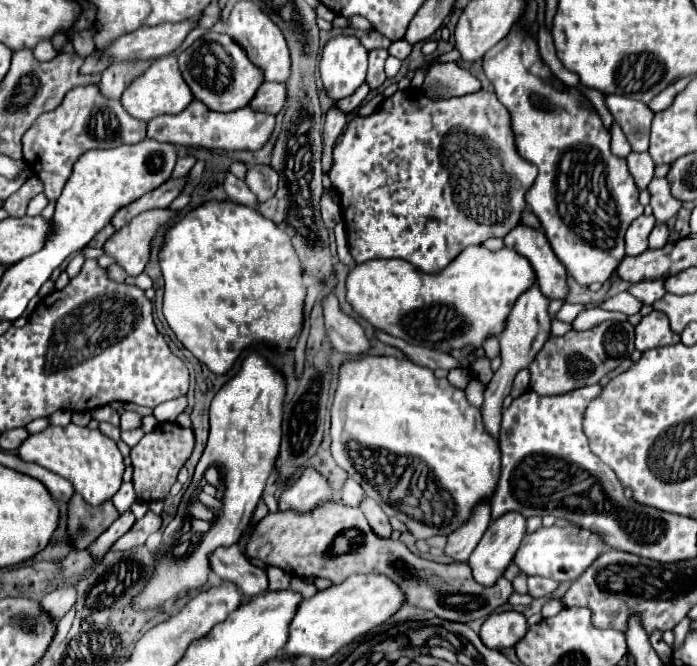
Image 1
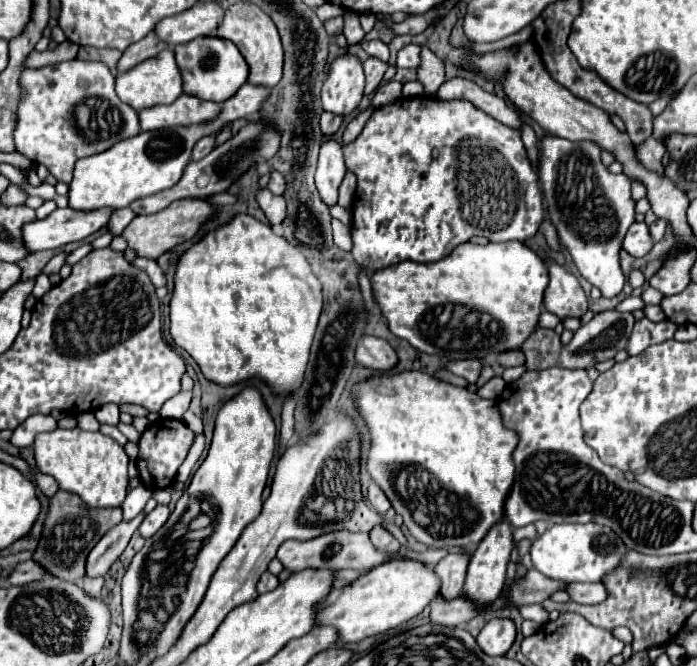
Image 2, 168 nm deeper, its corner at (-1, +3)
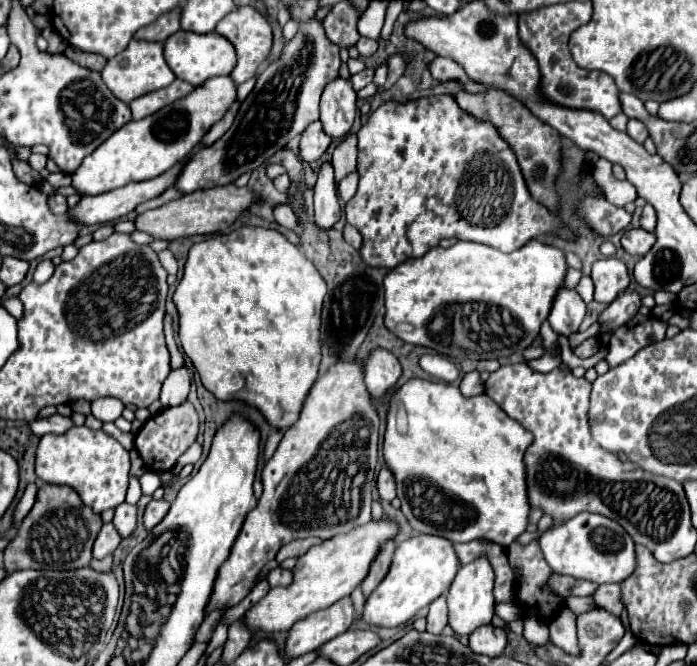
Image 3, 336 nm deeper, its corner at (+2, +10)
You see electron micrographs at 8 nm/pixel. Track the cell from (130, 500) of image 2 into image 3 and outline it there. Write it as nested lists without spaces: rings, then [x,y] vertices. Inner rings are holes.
[[[127,502],[119,504],[119,506],[115,508],[113,524],[115,524],[115,528],[119,530],[119,534],[121,534],[123,538],[131,536],[131,534],[133,534],[131,530],[133,530],[135,524],[137,524],[137,506],[131,506],[131,504],[127,504]]]

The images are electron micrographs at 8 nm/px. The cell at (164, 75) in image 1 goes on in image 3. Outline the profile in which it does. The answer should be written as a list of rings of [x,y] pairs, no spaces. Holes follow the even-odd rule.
[[[131,40],[127,50],[119,52],[115,58],[109,58],[107,66],[101,70],[103,82],[109,86],[109,90],[123,102],[131,102],[143,94],[155,92],[159,88],[169,86],[175,80],[173,70],[167,66],[163,56],[163,44],[159,42],[139,42]]]

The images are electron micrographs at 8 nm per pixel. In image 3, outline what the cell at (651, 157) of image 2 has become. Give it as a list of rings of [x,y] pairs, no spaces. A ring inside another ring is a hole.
[[[629,120],[629,124],[627,124],[627,134],[629,134],[635,142],[639,142],[639,144],[643,144],[643,142],[649,138],[647,128],[645,128],[643,122],[639,122],[639,120]]]

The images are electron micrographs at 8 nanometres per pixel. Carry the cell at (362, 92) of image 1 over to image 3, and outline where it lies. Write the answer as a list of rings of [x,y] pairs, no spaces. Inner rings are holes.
[[[321,120],[311,122],[305,132],[301,134],[301,144],[299,144],[299,156],[305,162],[315,162],[321,158],[321,154],[327,150],[327,146],[331,144],[331,138],[325,134]]]

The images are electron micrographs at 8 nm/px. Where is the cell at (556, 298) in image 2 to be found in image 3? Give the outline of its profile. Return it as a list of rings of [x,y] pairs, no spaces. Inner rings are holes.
[[[561,286],[555,294],[551,312],[549,312],[549,324],[557,334],[569,336],[571,332],[579,330],[579,324],[585,316],[585,302],[577,294],[575,288]]]

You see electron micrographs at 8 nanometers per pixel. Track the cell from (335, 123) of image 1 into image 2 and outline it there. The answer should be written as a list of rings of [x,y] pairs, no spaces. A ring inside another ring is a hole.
[[[328,139],[326,145],[322,145],[320,149],[316,169],[316,189],[324,205],[332,207],[338,203],[338,185],[342,183],[344,175],[346,175],[346,163],[342,147],[334,139]]]

